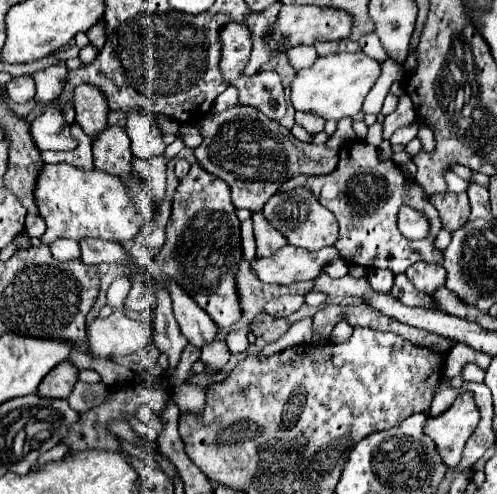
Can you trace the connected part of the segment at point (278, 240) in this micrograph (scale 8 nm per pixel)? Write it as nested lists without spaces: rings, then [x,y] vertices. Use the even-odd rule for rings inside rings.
[[[253,212],[251,220],[253,220],[253,230],[255,230],[255,240],[257,240],[257,258],[275,254],[275,250],[287,244],[287,238],[279,234],[275,228],[271,228],[261,212]]]

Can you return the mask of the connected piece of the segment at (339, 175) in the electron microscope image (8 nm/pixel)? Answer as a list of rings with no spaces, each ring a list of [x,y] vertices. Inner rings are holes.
[[[361,140],[351,142],[339,150],[339,164],[335,172],[323,176],[298,174],[288,179],[281,190],[293,190],[299,184],[311,188],[315,196],[319,196],[321,204],[335,214],[339,230],[347,230],[347,256],[361,252],[361,258],[347,258],[347,262],[365,268],[391,268],[395,274],[405,272],[417,260],[443,264],[443,252],[435,248],[435,238],[443,228],[439,212],[417,182],[407,182],[405,174],[393,160],[379,158],[379,150],[375,146]],[[401,204],[409,204],[429,216],[431,232],[425,240],[409,240],[399,232],[397,210]]]

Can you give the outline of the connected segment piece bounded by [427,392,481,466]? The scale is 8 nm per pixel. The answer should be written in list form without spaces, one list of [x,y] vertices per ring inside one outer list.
[[[471,392],[459,394],[447,412],[427,420],[427,434],[435,440],[439,454],[447,460],[447,466],[459,466],[463,448],[479,420],[481,414]]]

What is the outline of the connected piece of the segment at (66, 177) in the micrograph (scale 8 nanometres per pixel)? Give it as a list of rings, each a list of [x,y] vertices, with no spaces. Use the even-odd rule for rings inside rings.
[[[59,162],[59,164],[43,164],[39,170],[39,176],[35,180],[35,204],[39,208],[39,216],[45,220],[47,230],[41,236],[43,244],[51,244],[57,238],[73,238],[73,240],[81,240],[87,236],[95,236],[95,238],[103,238],[103,240],[113,240],[113,242],[125,242],[135,238],[141,228],[145,224],[149,224],[155,216],[155,202],[153,200],[145,200],[145,190],[147,194],[151,194],[151,188],[147,184],[147,180],[137,178],[131,180],[131,176],[117,176],[117,174],[109,174],[103,170],[81,170],[77,166],[71,166],[67,162]],[[133,184],[141,184],[141,192],[137,196],[131,196],[131,186]]]

